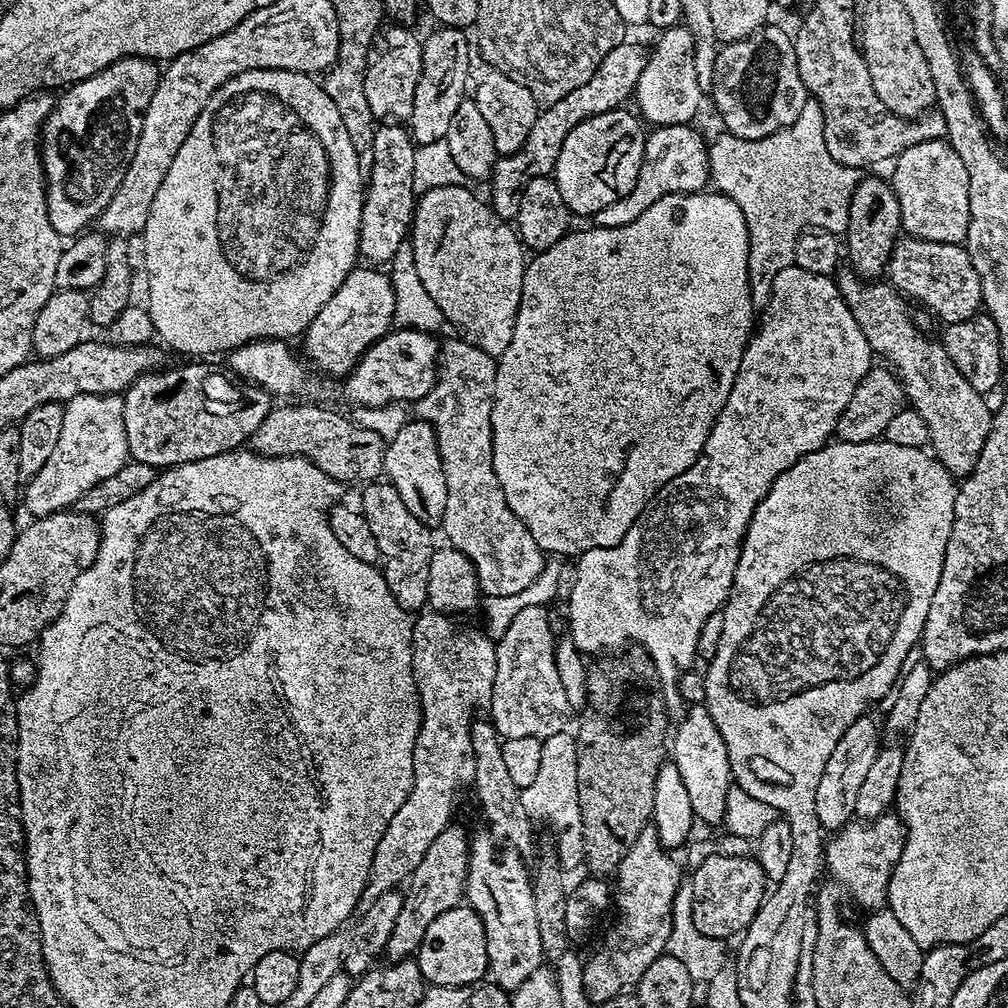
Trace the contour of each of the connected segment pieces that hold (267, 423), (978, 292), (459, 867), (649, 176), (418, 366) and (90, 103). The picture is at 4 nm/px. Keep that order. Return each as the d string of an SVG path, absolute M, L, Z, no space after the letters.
M296 402L281 403L284 404L281 408L280 405L273 407L272 411L266 414L254 437L255 447L259 451L304 455L340 482L372 482L383 473L385 437L380 437L374 429L367 428L332 408L323 408L320 404L292 403Z
M901 235L888 260L886 276L892 287L901 293L924 300L936 315L944 319L945 325L977 315L984 303L978 270L974 270L964 244L943 244L918 236Z
M456 822L446 827L434 842L427 847L417 868L406 881L408 889L402 893L402 910L394 930L390 930L387 955L392 958L408 958L420 951L420 943L426 934L426 926L450 908L455 908L465 899L466 878L468 877L468 854L470 851L470 832L459 828Z
M662 124L653 127L647 133L644 141L644 157L642 158L640 173L634 182L634 190L630 190L630 194L626 194L618 202L614 202L610 206L606 206L601 212L595 213L595 223L600 226L617 228L626 222L632 222L634 218L638 218L638 214L642 214L642 210L646 210L658 198L662 198L666 194L671 192L696 192L703 189L710 180L710 173L708 171L709 145L706 143L706 140L704 144L703 138L694 129L695 127L692 124Z
M400 326L374 341L343 381L349 398L356 404L378 408L395 400L414 402L426 395L436 385L438 371L438 340L436 344L432 336L419 328Z
M123 56L106 66L98 74L65 87L53 103L52 112L44 120L42 129L42 155L44 176L48 190L48 217L61 237L72 238L85 231L97 219L100 211L114 198L116 187L124 180L126 166L138 146L142 118L158 82L162 68L146 56Z

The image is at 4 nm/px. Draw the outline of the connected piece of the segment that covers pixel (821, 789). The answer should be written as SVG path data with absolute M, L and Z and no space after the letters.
M868 714L858 717L848 727L846 734L838 738L838 746L834 746L830 759L826 761L826 770L822 770L816 795L816 813L821 829L839 830L853 819L858 802L858 790L882 747L880 732L870 717Z

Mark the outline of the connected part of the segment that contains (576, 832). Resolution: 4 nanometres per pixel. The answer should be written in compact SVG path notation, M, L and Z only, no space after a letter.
M569 729L555 732L542 740L540 767L536 780L521 789L522 804L535 821L548 824L556 834L554 841L561 865L568 870L580 865L584 859L581 807L578 803L578 764L575 733Z

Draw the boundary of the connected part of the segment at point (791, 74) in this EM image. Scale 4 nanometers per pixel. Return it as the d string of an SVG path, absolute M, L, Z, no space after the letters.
M765 26L759 28L750 38L742 38L733 44L725 44L719 49L714 62L713 86L710 97L716 103L716 112L731 135L743 140L761 140L782 130L802 114L802 106L810 103L802 74L798 74L798 58L794 54L793 37L780 28Z

